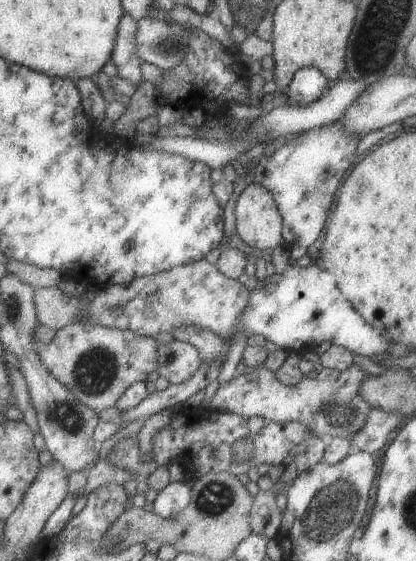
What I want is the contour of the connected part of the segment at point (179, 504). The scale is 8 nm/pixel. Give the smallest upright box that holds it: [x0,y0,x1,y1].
[153,479,193,519]

